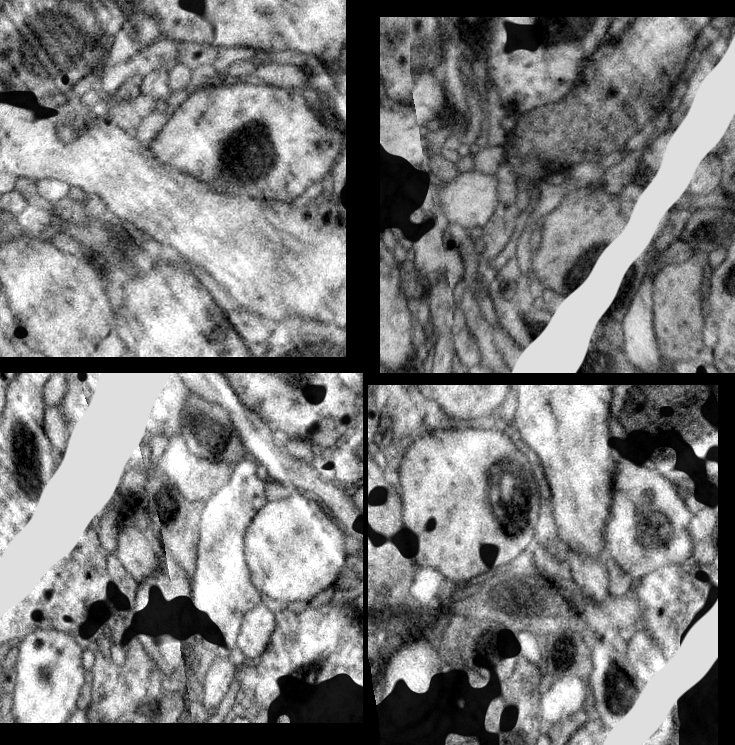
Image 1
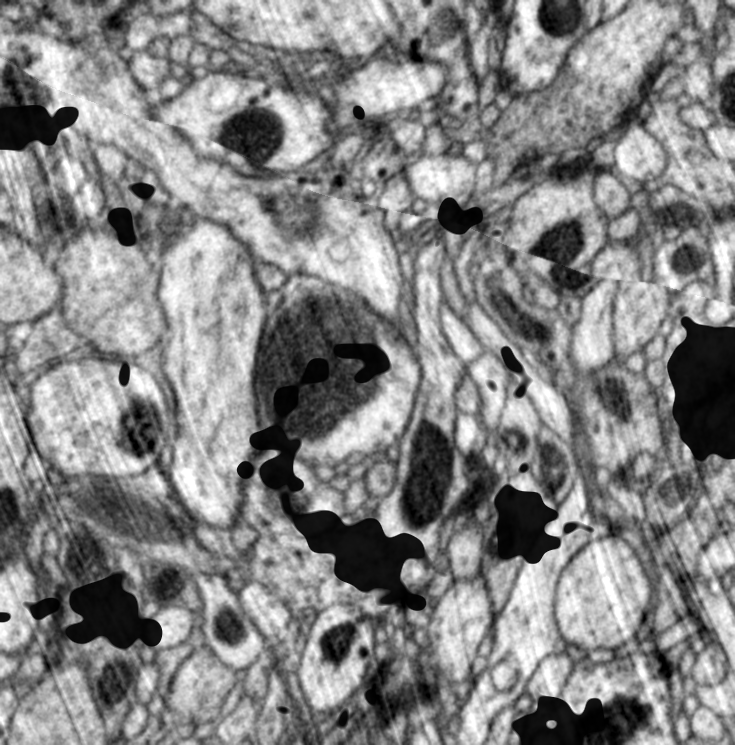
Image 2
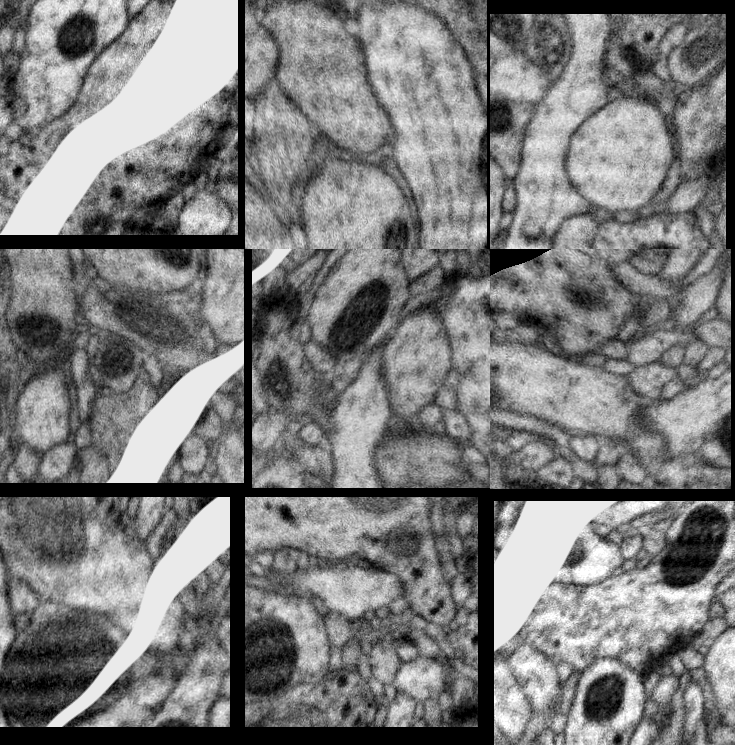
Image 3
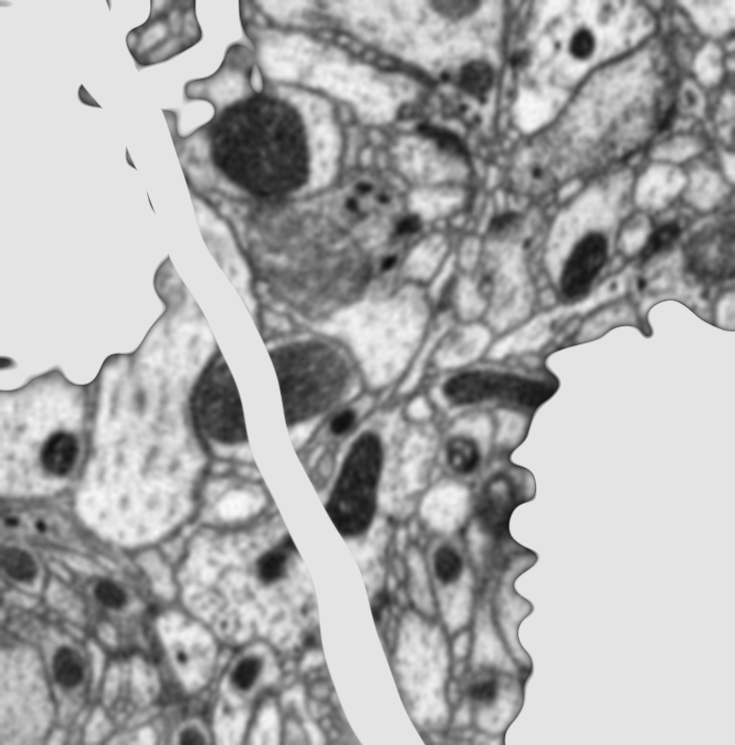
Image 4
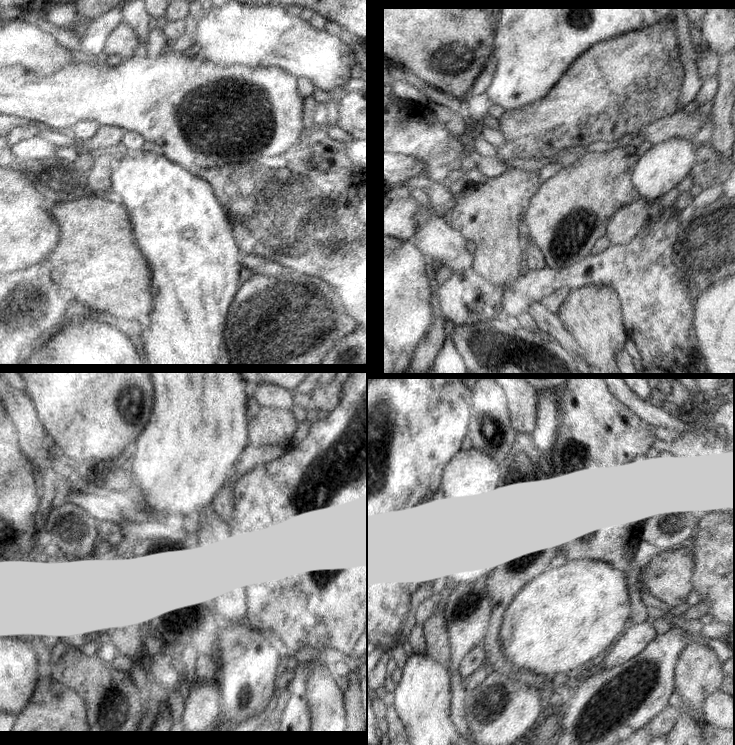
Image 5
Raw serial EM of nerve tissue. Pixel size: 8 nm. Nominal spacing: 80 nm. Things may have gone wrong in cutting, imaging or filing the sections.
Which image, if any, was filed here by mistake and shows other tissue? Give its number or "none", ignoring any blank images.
none

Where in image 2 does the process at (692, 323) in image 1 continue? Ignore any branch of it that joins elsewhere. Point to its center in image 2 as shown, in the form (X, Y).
(641, 302)

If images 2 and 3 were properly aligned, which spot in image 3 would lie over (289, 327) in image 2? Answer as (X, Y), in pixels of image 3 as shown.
(35, 647)

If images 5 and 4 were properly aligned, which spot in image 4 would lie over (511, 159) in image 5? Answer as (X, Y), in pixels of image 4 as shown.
(527, 190)

